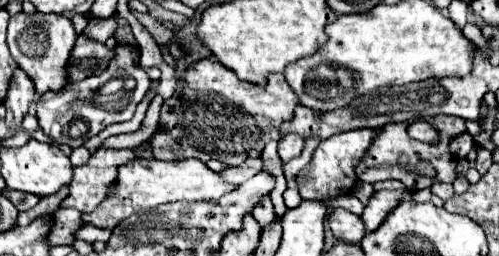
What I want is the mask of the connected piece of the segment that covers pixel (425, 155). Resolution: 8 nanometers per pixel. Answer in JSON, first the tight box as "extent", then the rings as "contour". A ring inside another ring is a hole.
{"extent":[356,115,466,191],"contour":[[[436,115],[436,117],[424,119],[424,121],[428,121],[432,127],[438,129],[438,141],[436,143],[422,143],[422,141],[416,141],[416,139],[410,139],[408,133],[406,133],[408,123],[384,125],[384,127],[380,127],[376,131],[370,149],[360,159],[360,163],[356,167],[356,177],[360,181],[368,181],[368,183],[376,183],[376,181],[384,181],[384,179],[400,179],[400,181],[404,181],[404,185],[410,191],[426,189],[426,187],[432,185],[432,181],[452,183],[456,179],[456,173],[454,173],[456,163],[454,163],[454,157],[452,157],[452,153],[448,149],[448,141],[452,137],[464,133],[466,125],[464,125],[464,121],[460,117],[446,117],[446,115]],[[420,163],[430,163],[436,169],[436,177],[432,179],[432,177],[424,177],[424,175],[412,173],[408,169],[402,169],[404,165],[420,165]]]}

